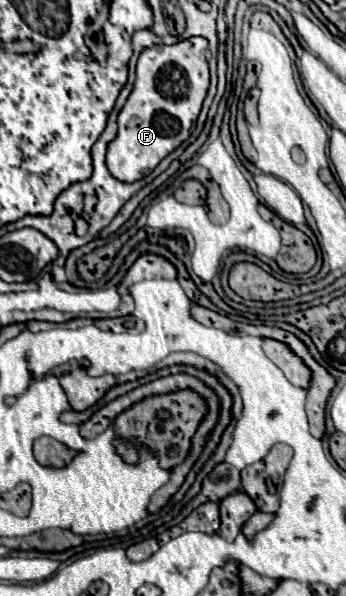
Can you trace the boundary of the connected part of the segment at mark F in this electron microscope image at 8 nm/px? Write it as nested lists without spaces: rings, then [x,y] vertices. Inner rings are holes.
[[[188,37],[174,45],[152,45],[140,53],[136,65],[134,89],[126,105],[118,113],[118,135],[116,139],[112,139],[112,143],[108,143],[106,165],[116,179],[132,183],[146,177],[168,153],[172,153],[176,147],[180,147],[180,143],[188,139],[192,127],[196,125],[196,117],[200,113],[210,83],[206,51],[208,51],[208,41],[204,37]]]

